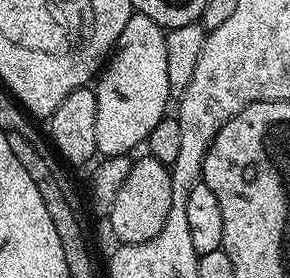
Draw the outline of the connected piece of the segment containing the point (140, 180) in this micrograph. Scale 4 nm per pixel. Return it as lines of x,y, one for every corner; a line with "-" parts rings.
147,154
141,156
141,160
133,159
130,174
126,174
126,182
122,182
112,209
106,213
106,220
120,244
150,242
150,238
157,236
162,226
166,226
166,214
170,214
172,174
169,165

